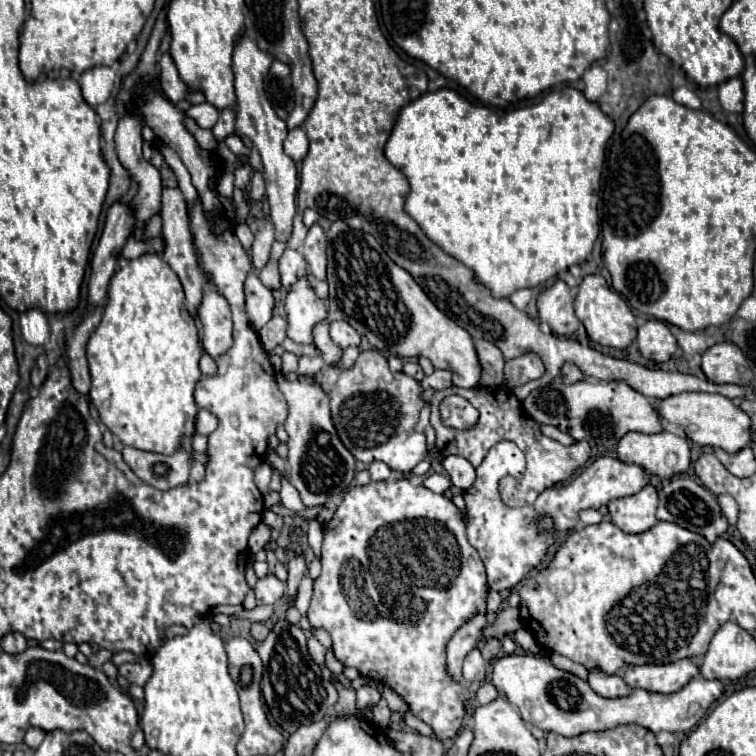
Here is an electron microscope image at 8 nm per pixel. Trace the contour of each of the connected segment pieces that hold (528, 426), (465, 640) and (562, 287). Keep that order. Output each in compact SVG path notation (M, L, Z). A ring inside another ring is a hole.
M476 386L476 388L470 388L470 390L464 390L464 388L446 388L446 390L440 390L440 392L426 390L426 392L422 392L422 398L426 402L432 402L430 422L432 422L434 430L436 430L436 448L434 448L434 458L436 460L444 458L448 454L460 454L472 466L478 466L482 462L482 458L488 454L488 450L496 442L500 442L500 440L512 440L512 442L516 442L516 446L526 454L526 472L524 472L524 478L516 480L512 476L506 476L500 482L500 496L502 496L502 502L508 504L508 506L532 504L546 488L572 478L574 472L578 468L582 468L588 462L588 458L590 458L590 444L584 442L584 440L582 442L574 442L572 446L562 446L560 442L544 436L540 432L540 428L538 428L538 422L532 420L522 410L522 404L514 396L514 392L510 392L510 390L502 388L502 386L496 386L496 388ZM452 394L466 398L480 412L480 418L478 418L478 422L472 428L468 428L468 430L456 430L456 428L450 428L450 426L442 424L438 406L440 406L440 402L446 396L452 396Z
M476 614L470 622L466 622L448 642L448 674L454 680L462 680L462 662L466 654L476 648L482 638L482 630L488 626L486 614Z
M556 280L540 292L538 314L540 322L546 322L558 336L570 336L580 326L580 320L574 314L574 296L562 280Z

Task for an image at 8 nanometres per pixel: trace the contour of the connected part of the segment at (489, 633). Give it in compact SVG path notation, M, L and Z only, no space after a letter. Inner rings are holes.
M506 606L494 624L490 624L486 630L484 630L484 638L502 638L506 634L514 634L516 630L522 628L522 622L520 622L520 612L518 608L510 608Z

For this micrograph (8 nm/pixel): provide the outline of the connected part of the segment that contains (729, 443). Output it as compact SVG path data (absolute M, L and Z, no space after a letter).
M682 392L662 400L654 400L652 406L658 410L660 418L676 424L684 430L686 438L700 446L714 446L722 448L730 454L738 452L742 446L750 442L750 418L740 408L732 406L732 402L722 394L708 394L708 392Z

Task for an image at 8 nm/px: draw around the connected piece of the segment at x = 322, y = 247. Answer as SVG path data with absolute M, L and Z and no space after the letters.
M314 224L308 230L308 236L306 236L304 246L302 246L302 254L308 262L310 274L316 280L326 280L327 278L327 248L328 239L324 234L324 230L322 230L322 226Z

